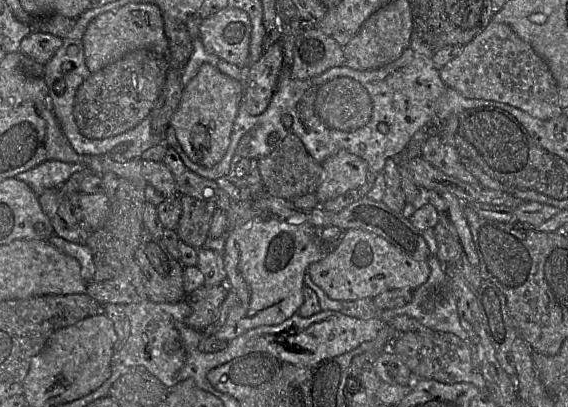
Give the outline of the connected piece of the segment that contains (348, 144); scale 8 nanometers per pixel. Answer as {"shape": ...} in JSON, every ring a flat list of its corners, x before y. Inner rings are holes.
{"shape":[[413,24,413,33,411,37,411,41,409,46,403,51,401,56,396,59,395,61,391,62,390,64,387,64,381,68,375,69,375,70,366,70,366,71,360,71,360,70,354,70,348,66,339,66,339,67,333,67,325,72,321,73,320,75,305,79,305,80,297,80,297,79,292,79,290,76,290,68,289,67,284,67,283,70,281,71,275,92,272,96,272,99,266,108,264,112,262,112,259,115,253,116,250,115,241,104,239,105,239,110,237,113,237,116,234,120,233,128,232,128,232,133,230,137,230,144,222,157,222,159,213,167,204,167,201,165,198,165,194,163,188,156,187,154,183,151,182,147,180,146,176,136,174,129,172,127,168,127,166,130,166,133,164,135,164,142,167,145,167,147,173,148,176,153,179,155,180,159,184,163,184,165,191,170,192,172,196,173,197,175,204,177,206,179,215,181,223,176,226,176,231,173,230,171,230,166,231,166,231,161,232,158,235,155,237,146,239,144,240,139,243,137,243,135,250,135,250,142,249,144,246,144,243,148,243,151,241,151,241,157,242,158,249,158,251,160,259,160,260,158,268,156,275,148,277,148,281,142,285,139,286,136,289,134,294,134,296,135,303,143,305,146,305,149,309,153,309,155,317,162,323,163,328,157,338,153,339,151,345,150,347,152,350,152,354,155,360,156,363,158,369,168,369,172,371,175,377,176,380,173,384,174,384,167,386,164,386,161,389,158,398,158,403,149,406,147,406,145,409,143,410,139,413,137,415,133,418,131,427,128,428,132,432,132,434,129,434,124,436,123,436,108,438,106,439,99,441,96,444,94,446,89,448,88,443,81,440,78,439,70,434,66,433,63,433,55,434,53,424,44,424,42,419,38,419,36,414,32,414,24],[284,115,290,115,293,118,293,123,291,127,286,128,282,122,282,118]]}

